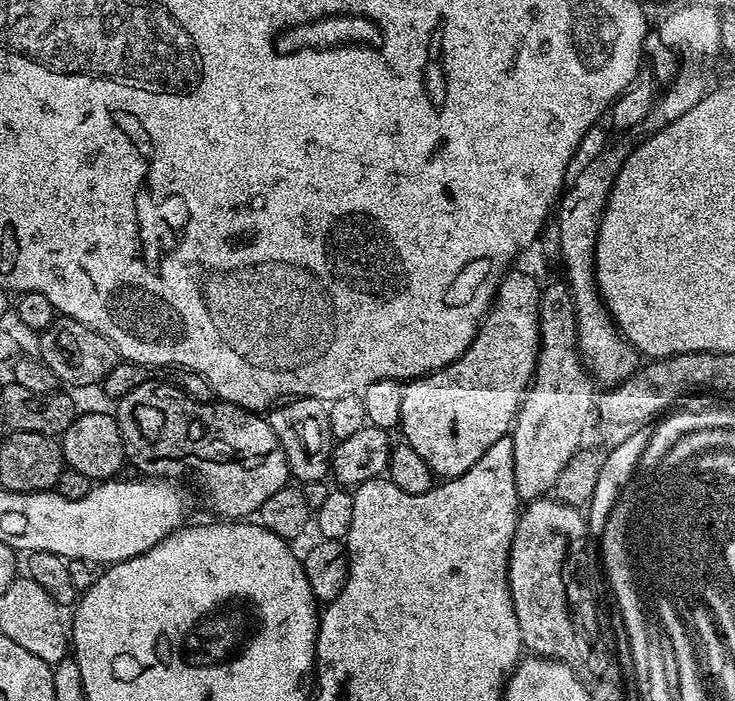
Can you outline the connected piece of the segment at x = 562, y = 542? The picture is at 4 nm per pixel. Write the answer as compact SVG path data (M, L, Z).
M555 498L527 501L516 522L516 533L508 555L508 585L524 648L531 655L542 656L545 660L561 660L563 664L570 665L582 663L587 657L587 636L592 629L592 610L588 610L588 600L584 600L584 628L578 630L574 630L564 606L564 598L584 598L590 593L589 586L584 585L583 578L579 576L582 563L576 547L584 535L583 524L580 522L583 514L579 507L566 505Z

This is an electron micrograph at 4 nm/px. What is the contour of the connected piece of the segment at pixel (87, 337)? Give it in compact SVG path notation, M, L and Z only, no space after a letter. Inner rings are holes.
M69 316L56 318L39 333L38 338L40 338L39 360L50 366L50 370L54 370L56 379L61 385L69 384L64 385L69 389L88 388L91 384L103 385L106 374L110 374L110 370L114 370L114 366L122 360L120 351L105 336L90 330L90 326L82 326L82 322Z

